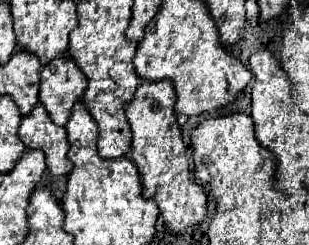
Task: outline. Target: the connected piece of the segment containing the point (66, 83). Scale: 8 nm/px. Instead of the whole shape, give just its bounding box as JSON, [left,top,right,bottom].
[40,56,86,126]

